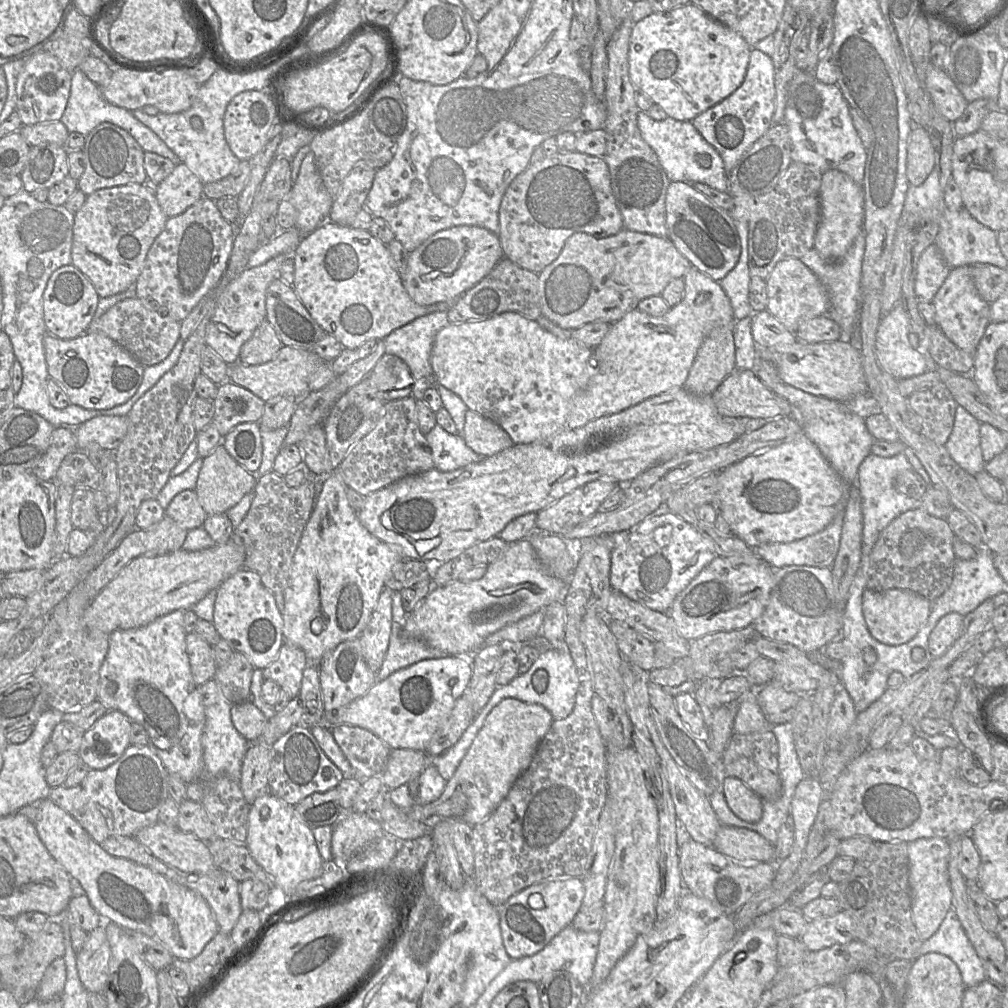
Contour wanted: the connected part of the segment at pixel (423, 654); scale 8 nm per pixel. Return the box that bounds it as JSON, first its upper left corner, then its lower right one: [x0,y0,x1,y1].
[377,624,448,681]

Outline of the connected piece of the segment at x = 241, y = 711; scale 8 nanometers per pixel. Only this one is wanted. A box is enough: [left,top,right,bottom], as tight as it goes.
[231,700,268,742]

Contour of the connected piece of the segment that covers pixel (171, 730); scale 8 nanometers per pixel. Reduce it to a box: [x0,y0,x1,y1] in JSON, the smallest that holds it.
[97,610,205,783]

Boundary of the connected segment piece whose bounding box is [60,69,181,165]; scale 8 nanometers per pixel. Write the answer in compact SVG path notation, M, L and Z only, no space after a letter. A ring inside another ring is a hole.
M76 69L72 72L70 96L60 121L66 126L69 133L78 132L84 136L87 136L92 129L101 123L112 123L127 131L145 152L153 152L166 157L175 165L181 163L178 156L162 139L134 117L131 111L107 102L102 95L101 88L92 82L80 69Z

